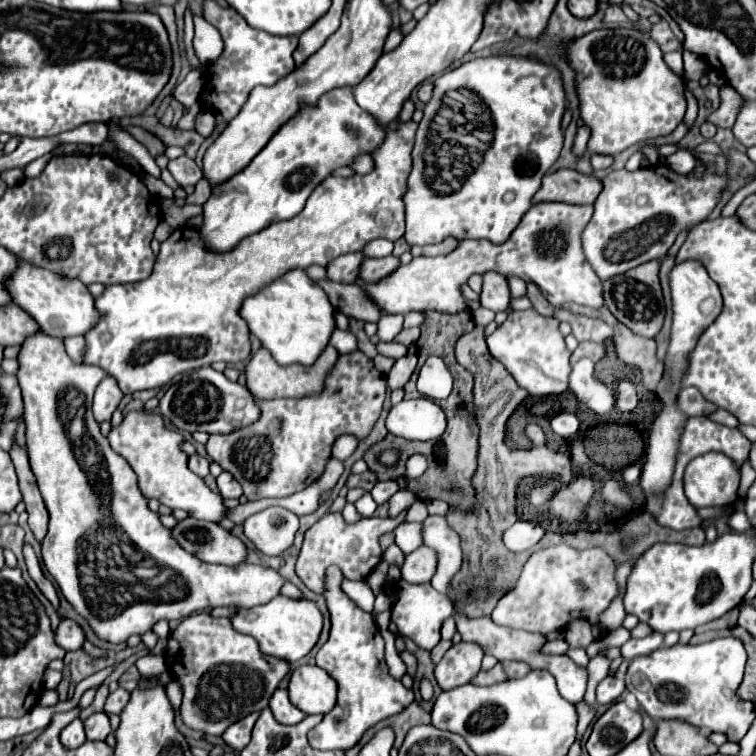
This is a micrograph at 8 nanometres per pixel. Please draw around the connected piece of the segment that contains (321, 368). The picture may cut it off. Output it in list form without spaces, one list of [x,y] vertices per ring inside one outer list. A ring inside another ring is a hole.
[[[328,346],[326,352],[320,356],[320,360],[316,360],[316,364],[312,368],[304,368],[300,364],[292,364],[292,366],[280,366],[276,364],[276,360],[272,358],[272,354],[266,348],[260,348],[248,362],[246,366],[246,386],[250,388],[250,392],[254,394],[254,398],[258,400],[274,400],[274,398],[304,398],[304,396],[316,396],[324,390],[324,382],[326,376],[330,374],[330,370],[336,366],[338,362],[338,350],[334,346]]]

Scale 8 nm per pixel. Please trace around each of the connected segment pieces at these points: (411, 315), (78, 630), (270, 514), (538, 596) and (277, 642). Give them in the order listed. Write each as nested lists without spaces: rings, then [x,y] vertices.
[[[411,311],[405,315],[404,328],[419,327],[425,321],[426,315],[421,311]]]
[[[62,620],[56,630],[56,642],[64,650],[80,650],[86,640],[86,634],[82,626],[78,626],[74,620]]]
[[[268,506],[244,522],[244,534],[256,544],[260,552],[268,556],[282,554],[288,546],[292,546],[296,530],[298,516],[280,506]]]
[[[556,544],[534,552],[524,564],[522,576],[512,592],[508,592],[492,612],[492,620],[500,626],[528,630],[542,636],[568,628],[574,620],[598,624],[600,614],[620,594],[614,578],[616,562],[602,548],[576,550],[568,544]]]
[[[282,594],[262,606],[236,608],[236,614],[230,618],[230,622],[238,632],[254,636],[260,644],[260,650],[266,656],[282,658],[288,662],[302,660],[314,648],[314,644],[318,642],[320,630],[322,630],[322,614],[314,602],[306,598],[292,600]]]

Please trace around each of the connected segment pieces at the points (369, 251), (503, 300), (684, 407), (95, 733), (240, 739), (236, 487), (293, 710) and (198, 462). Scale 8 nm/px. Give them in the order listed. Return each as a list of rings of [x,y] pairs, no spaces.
[[[378,238],[378,240],[372,240],[366,248],[364,248],[364,256],[366,258],[382,258],[382,256],[388,256],[392,254],[392,248],[394,244],[386,238]]]
[[[488,272],[484,274],[484,286],[482,286],[482,294],[480,294],[480,304],[484,308],[490,308],[494,312],[500,310],[508,310],[510,306],[510,288],[504,276],[498,276],[496,272]]]
[[[684,388],[676,396],[676,408],[686,416],[708,416],[718,410],[716,404],[704,400],[696,388]]]
[[[96,712],[84,720],[88,740],[106,740],[110,734],[110,718],[104,712]]]
[[[246,716],[246,718],[230,724],[222,734],[224,742],[228,746],[232,746],[234,750],[242,750],[250,742],[250,734],[252,734],[252,726],[254,726],[256,718],[258,716]]]
[[[222,472],[222,474],[216,478],[216,482],[218,482],[218,490],[220,490],[222,498],[240,498],[240,496],[242,496],[242,488],[240,488],[240,484],[234,480],[232,474]]]
[[[278,688],[272,698],[270,698],[270,710],[274,714],[274,718],[282,724],[296,724],[300,722],[306,714],[302,710],[298,710],[290,698],[288,698],[288,690],[286,688]]]
[[[194,454],[194,456],[190,456],[190,460],[188,460],[188,466],[190,466],[190,470],[194,472],[194,474],[198,474],[200,478],[206,478],[208,476],[208,466],[210,466],[210,462],[206,460],[206,458],[202,458],[202,456],[198,456],[198,454]]]

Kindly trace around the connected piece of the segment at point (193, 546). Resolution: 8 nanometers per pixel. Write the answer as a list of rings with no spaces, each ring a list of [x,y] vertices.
[[[196,518],[180,520],[174,528],[174,538],[184,550],[194,554],[202,562],[240,566],[248,560],[246,544],[216,522]]]

